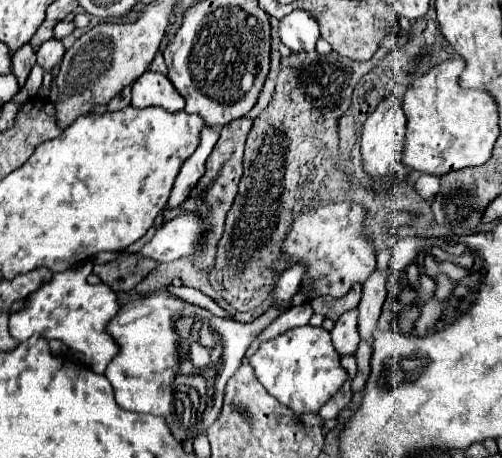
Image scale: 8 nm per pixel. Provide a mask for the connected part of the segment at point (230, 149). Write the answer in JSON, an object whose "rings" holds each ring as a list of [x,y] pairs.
{"rings":[[[241,117],[233,123],[227,123],[223,129],[221,129],[221,137],[213,149],[213,153],[209,155],[207,163],[205,163],[205,175],[199,179],[199,183],[193,187],[189,199],[177,207],[177,209],[165,209],[163,211],[163,219],[169,221],[169,219],[175,219],[177,215],[181,215],[181,211],[185,213],[201,213],[201,217],[205,219],[205,223],[209,223],[207,231],[205,231],[205,243],[201,245],[201,251],[197,255],[193,255],[193,265],[205,273],[209,273],[213,267],[215,267],[215,253],[217,253],[217,243],[223,235],[223,227],[225,227],[225,217],[227,217],[227,211],[229,207],[233,205],[233,199],[237,195],[237,185],[239,185],[239,179],[243,175],[243,165],[241,165],[241,159],[243,159],[243,143],[245,143],[245,137],[251,129],[251,117]]]}

